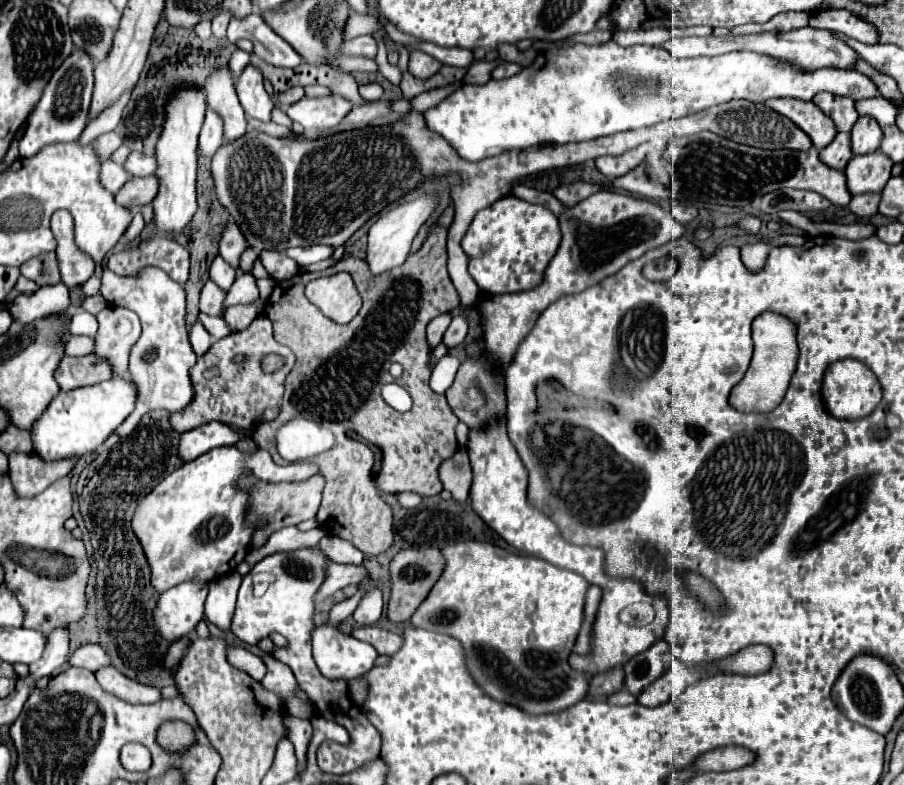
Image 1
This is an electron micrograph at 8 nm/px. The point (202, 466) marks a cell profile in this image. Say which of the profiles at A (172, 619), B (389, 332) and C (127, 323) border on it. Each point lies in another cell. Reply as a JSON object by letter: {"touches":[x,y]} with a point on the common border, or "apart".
{"A":{"touches":[183,582]},"B":{"touches":[314,465]},"C":"apart"}

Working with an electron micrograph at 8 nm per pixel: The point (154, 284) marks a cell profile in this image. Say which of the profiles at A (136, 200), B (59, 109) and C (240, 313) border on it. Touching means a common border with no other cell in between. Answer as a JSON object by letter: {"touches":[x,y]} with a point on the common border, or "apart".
{"A":"apart","B":"apart","C":"apart"}

